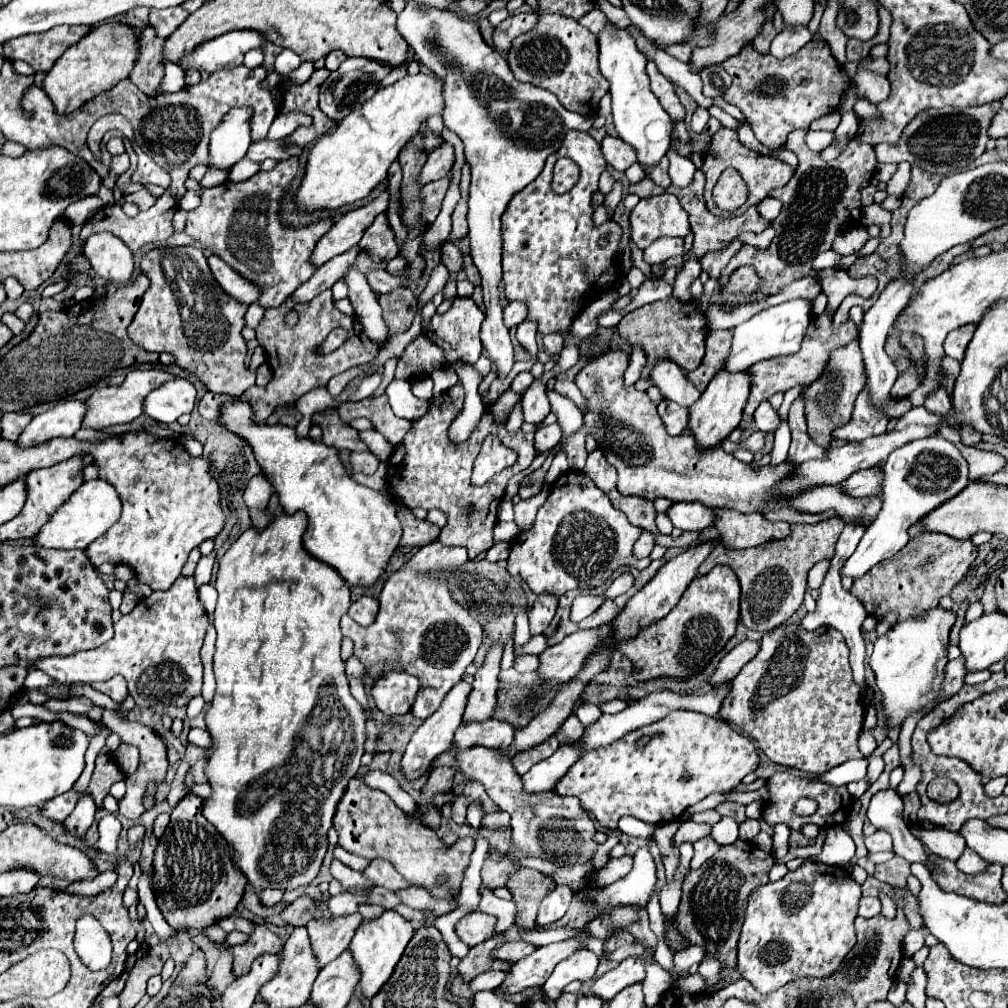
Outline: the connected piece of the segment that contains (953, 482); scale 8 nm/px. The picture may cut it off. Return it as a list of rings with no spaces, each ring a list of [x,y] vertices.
[[[928,436],[916,442],[908,442],[908,446],[900,446],[900,450],[894,450],[884,462],[882,508],[862,536],[856,552],[844,564],[842,576],[860,578],[874,564],[892,558],[910,540],[908,528],[924,518],[924,514],[936,510],[940,502],[948,502],[948,498],[954,498],[960,490],[964,490],[964,486],[968,486],[968,482],[968,462],[952,442],[940,436]]]

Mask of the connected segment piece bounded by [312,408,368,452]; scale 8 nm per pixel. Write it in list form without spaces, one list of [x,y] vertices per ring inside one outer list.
[[[328,408],[324,412],[318,412],[312,416],[312,422],[322,426],[324,430],[324,436],[322,436],[322,442],[326,446],[334,446],[338,450],[354,450],[354,452],[360,452],[360,450],[368,450],[366,444],[358,438],[358,430],[350,428],[348,424],[340,422],[340,416],[338,416],[338,410],[336,408]]]

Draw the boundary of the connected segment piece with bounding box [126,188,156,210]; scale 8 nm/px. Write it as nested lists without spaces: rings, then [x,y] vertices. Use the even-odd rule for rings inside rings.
[[[142,188],[142,190],[134,192],[134,194],[128,194],[128,196],[126,196],[126,200],[128,200],[128,202],[138,204],[138,208],[140,208],[140,210],[148,210],[148,208],[156,202],[156,198],[154,198],[146,188]]]

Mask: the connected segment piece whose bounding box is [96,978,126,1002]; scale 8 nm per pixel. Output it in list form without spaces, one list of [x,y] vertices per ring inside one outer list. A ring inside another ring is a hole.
[[[116,978],[116,980],[112,980],[112,982],[98,994],[96,1002],[104,1000],[104,998],[108,998],[108,996],[118,996],[118,994],[122,992],[122,988],[124,988],[124,982],[126,982],[126,978]]]

